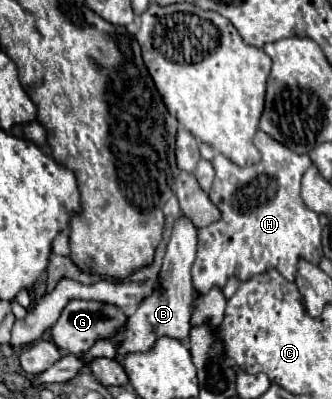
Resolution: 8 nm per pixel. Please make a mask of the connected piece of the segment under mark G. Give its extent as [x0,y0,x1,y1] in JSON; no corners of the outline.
[52,301,126,355]

